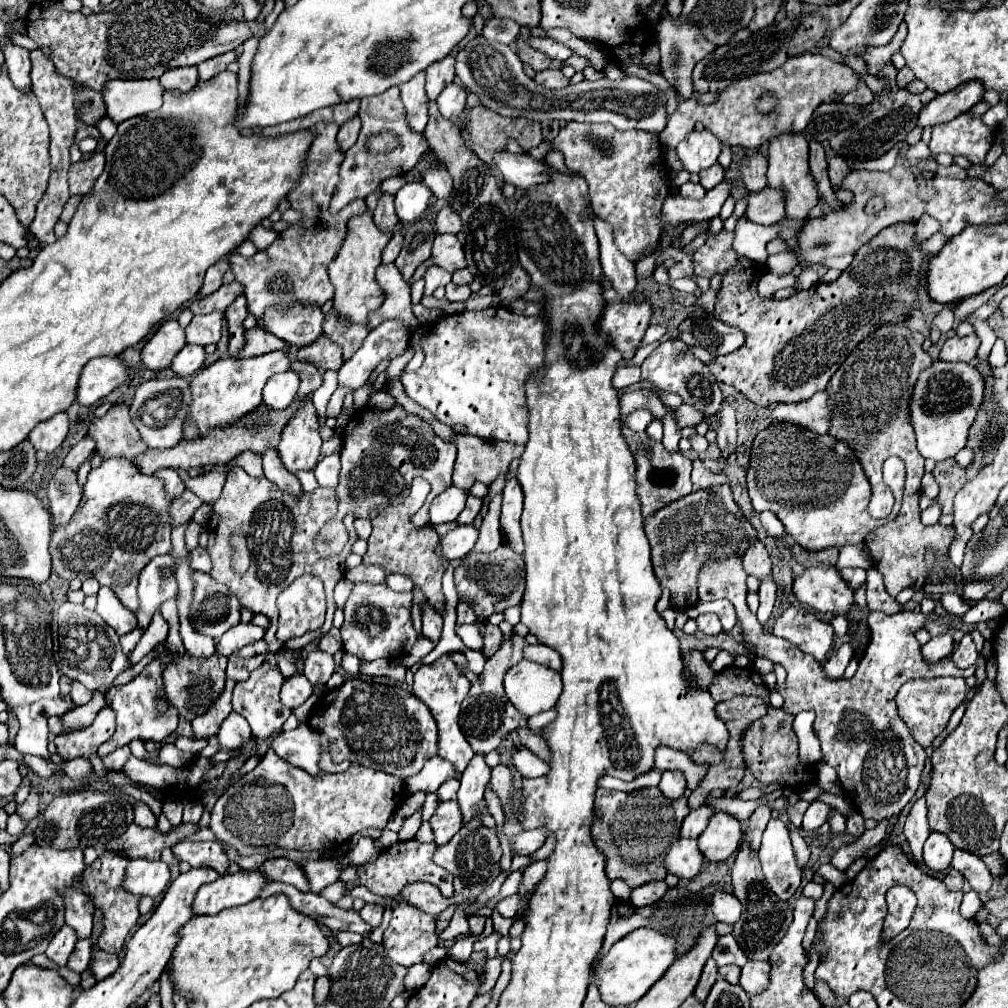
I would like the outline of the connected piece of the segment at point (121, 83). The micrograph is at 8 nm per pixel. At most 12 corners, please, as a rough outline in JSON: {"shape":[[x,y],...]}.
{"shape":[[108,80],[106,116],[120,124],[158,110],[158,80]]}

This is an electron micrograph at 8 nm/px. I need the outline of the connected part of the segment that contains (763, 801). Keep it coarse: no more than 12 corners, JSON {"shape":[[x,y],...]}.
{"shape":[[777,789],[757,800],[706,794],[704,804],[744,822],[760,805],[782,796]]}

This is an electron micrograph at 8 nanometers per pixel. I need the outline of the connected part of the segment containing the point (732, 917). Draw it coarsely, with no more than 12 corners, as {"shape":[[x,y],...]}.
{"shape":[[724,890],[712,894],[718,922],[736,924],[742,912],[738,898]]}

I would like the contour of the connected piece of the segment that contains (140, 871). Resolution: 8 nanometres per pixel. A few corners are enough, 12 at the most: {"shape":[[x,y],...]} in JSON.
{"shape":[[130,860],[122,888],[156,898],[170,868],[162,860]]}

